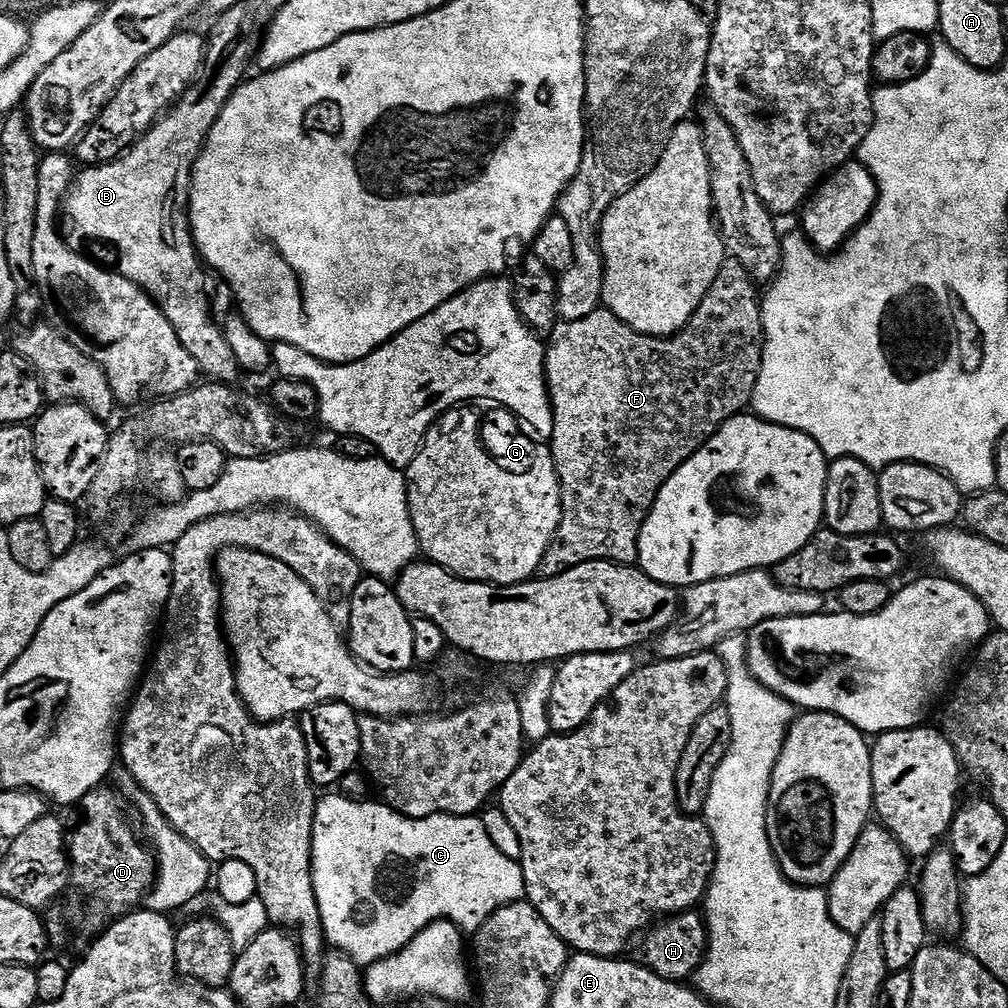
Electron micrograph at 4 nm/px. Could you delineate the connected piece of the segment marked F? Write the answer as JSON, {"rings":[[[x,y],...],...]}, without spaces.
{"rings":[[[728,262],[728,263],[725,263],[725,265],[724,265],[724,267],[723,267],[723,268],[721,268],[721,269],[720,269],[720,273],[719,273],[719,274],[718,274],[718,278],[714,278],[714,282],[713,282],[713,283],[712,283],[712,285],[711,285],[711,286],[710,286],[710,290],[706,290],[706,298],[702,298],[702,302],[701,302],[701,303],[700,303],[700,305],[699,305],[699,306],[698,306],[698,310],[697,310],[697,311],[696,311],[696,312],[695,312],[695,313],[694,313],[694,314],[693,314],[693,315],[692,315],[692,317],[691,317],[691,318],[690,318],[690,322],[689,322],[689,323],[688,323],[688,325],[687,325],[687,326],[686,326],[686,327],[684,327],[684,329],[683,329],[683,330],[681,330],[681,332],[675,332],[675,334],[674,334],[674,335],[672,335],[672,336],[647,336],[647,335],[646,335],[646,334],[642,334],[642,333],[641,333],[641,332],[639,332],[639,331],[638,331],[638,330],[634,330],[634,329],[633,329],[633,328],[631,328],[631,327],[630,327],[630,326],[626,326],[626,322],[622,322],[622,321],[621,321],[621,320],[619,320],[619,318],[617,318],[617,316],[615,316],[615,314],[614,314],[614,313],[613,313],[613,312],[610,312],[610,311],[608,311],[608,309],[607,309],[607,308],[605,308],[605,307],[603,307],[603,306],[601,306],[601,307],[599,307],[599,308],[597,308],[597,309],[596,309],[596,311],[595,311],[595,312],[591,312],[591,313],[590,313],[590,314],[586,314],[586,318],[578,318],[578,319],[577,319],[577,320],[564,320],[564,321],[563,321],[563,322],[560,322],[560,323],[557,323],[557,325],[556,325],[556,328],[555,328],[555,330],[554,330],[554,331],[553,331],[553,332],[551,332],[551,333],[550,333],[550,340],[553,340],[553,344],[552,344],[552,345],[551,345],[551,344],[550,344],[550,343],[549,343],[549,344],[548,344],[548,345],[547,345],[547,348],[546,348],[546,351],[545,351],[545,354],[544,354],[544,377],[546,377],[546,378],[547,378],[547,379],[548,379],[548,397],[549,397],[549,398],[550,398],[550,399],[552,399],[552,413],[553,413],[553,414],[554,414],[554,430],[553,430],[553,431],[552,431],[552,438],[551,438],[551,441],[550,441],[550,445],[551,445],[551,447],[552,447],[552,461],[553,461],[553,462],[555,462],[555,464],[556,464],[556,473],[557,473],[557,474],[558,474],[558,478],[559,478],[559,479],[560,479],[560,497],[561,497],[561,498],[562,498],[562,518],[561,518],[561,520],[560,520],[560,525],[559,525],[559,526],[558,526],[558,530],[557,530],[557,531],[556,531],[556,537],[554,537],[554,539],[552,539],[552,541],[551,541],[551,542],[550,542],[550,546],[549,546],[549,547],[548,547],[548,549],[547,549],[547,550],[546,550],[546,554],[545,554],[545,555],[544,555],[544,557],[543,557],[543,558],[542,558],[542,562],[541,562],[541,563],[540,563],[540,571],[539,571],[539,573],[538,573],[538,576],[539,576],[539,579],[542,579],[542,580],[545,580],[545,579],[546,579],[546,578],[554,578],[554,577],[555,577],[555,576],[557,576],[557,575],[558,575],[558,574],[562,574],[562,573],[563,573],[563,572],[565,572],[565,571],[566,571],[566,570],[570,570],[570,569],[571,569],[571,568],[573,568],[573,567],[574,567],[574,566],[578,566],[578,565],[579,565],[579,564],[581,564],[581,563],[582,563],[582,562],[594,562],[594,561],[595,561],[595,560],[611,560],[611,561],[612,561],[612,563],[614,563],[614,564],[626,564],[626,565],[629,565],[629,566],[632,566],[632,565],[635,565],[635,564],[636,564],[636,563],[637,563],[637,561],[639,561],[639,558],[640,558],[640,531],[641,531],[641,530],[642,530],[642,526],[643,526],[643,525],[644,525],[644,523],[645,523],[645,522],[646,522],[646,518],[647,518],[647,517],[648,517],[648,512],[649,512],[649,510],[650,510],[650,509],[651,509],[651,508],[652,508],[652,503],[653,503],[653,502],[655,502],[655,500],[656,500],[656,496],[657,496],[657,494],[659,494],[659,492],[660,492],[660,487],[661,487],[661,486],[662,486],[662,485],[663,485],[663,484],[664,484],[664,483],[666,483],[666,482],[667,482],[667,481],[668,481],[668,480],[669,480],[669,479],[670,479],[670,477],[672,477],[672,476],[673,476],[673,475],[674,475],[674,474],[675,474],[675,472],[676,472],[676,471],[678,471],[678,469],[680,469],[680,468],[681,468],[681,467],[682,467],[682,466],[683,466],[683,465],[684,465],[684,463],[685,463],[685,462],[687,462],[687,461],[688,461],[688,459],[690,459],[690,457],[691,457],[691,456],[693,456],[693,455],[694,455],[694,453],[696,453],[696,451],[697,451],[697,450],[699,450],[699,448],[703,448],[703,447],[704,447],[704,443],[705,443],[705,442],[707,442],[707,440],[708,440],[708,439],[710,439],[710,438],[711,438],[711,436],[712,436],[712,435],[713,435],[713,434],[714,434],[714,433],[716,433],[716,432],[717,432],[717,431],[718,431],[718,430],[719,430],[719,428],[720,428],[720,427],[721,427],[721,426],[722,426],[722,425],[724,425],[724,423],[725,423],[725,422],[726,422],[726,421],[728,421],[728,419],[729,419],[729,418],[731,418],[731,416],[734,416],[734,415],[737,415],[737,414],[740,414],[740,413],[743,413],[743,412],[744,412],[744,411],[745,411],[745,409],[747,409],[747,408],[748,408],[748,407],[749,407],[749,405],[751,405],[751,402],[752,402],[752,395],[753,395],[753,394],[754,394],[754,386],[755,386],[755,385],[756,385],[756,379],[757,379],[757,378],[758,378],[758,374],[759,374],[759,373],[760,373],[760,354],[761,354],[761,351],[762,351],[762,349],[763,349],[763,347],[764,347],[764,317],[763,317],[763,315],[762,315],[762,304],[761,304],[761,301],[760,301],[760,300],[759,300],[759,299],[758,299],[758,294],[757,294],[757,298],[756,298],[756,288],[755,288],[755,287],[756,287],[756,288],[757,288],[757,285],[756,285],[756,284],[755,284],[755,283],[753,283],[753,281],[752,281],[752,280],[751,280],[751,279],[749,279],[749,277],[748,277],[748,276],[747,276],[747,275],[746,275],[746,273],[745,273],[745,271],[744,271],[744,269],[743,269],[743,268],[741,268],[741,267],[740,267],[740,265],[739,265],[739,264],[737,264],[737,263],[735,263],[735,262]]]}

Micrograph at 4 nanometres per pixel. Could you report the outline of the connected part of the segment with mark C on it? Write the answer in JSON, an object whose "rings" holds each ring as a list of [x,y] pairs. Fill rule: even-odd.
{"rings":[[[324,794],[316,801],[316,813],[314,814],[314,830],[312,831],[312,881],[314,882],[314,894],[318,898],[318,910],[320,911],[320,917],[324,923],[324,939],[333,949],[339,952],[344,952],[361,968],[366,970],[374,962],[378,962],[386,956],[391,956],[394,952],[400,952],[406,945],[419,934],[423,928],[430,926],[436,920],[448,920],[452,924],[456,924],[460,931],[465,934],[475,934],[485,922],[489,920],[491,916],[502,906],[507,904],[518,904],[525,899],[524,894],[524,871],[520,869],[519,860],[511,860],[506,858],[506,854],[502,854],[502,850],[498,850],[498,846],[494,846],[494,842],[490,842],[490,834],[486,834],[486,826],[483,819],[479,815],[475,816],[427,816],[421,820],[412,820],[408,816],[404,816],[401,812],[396,812],[394,809],[388,807],[383,802],[377,802],[375,804],[372,798],[353,798],[351,796],[345,796],[343,794],[335,794],[336,796],[328,796],[332,794]]]}

